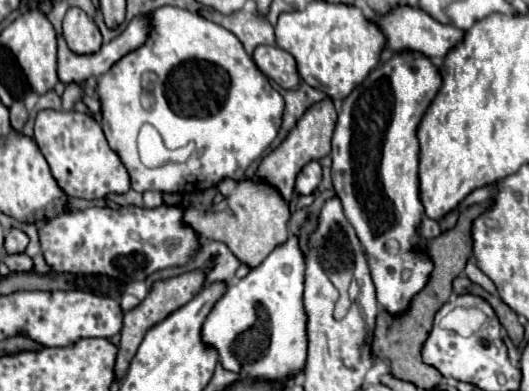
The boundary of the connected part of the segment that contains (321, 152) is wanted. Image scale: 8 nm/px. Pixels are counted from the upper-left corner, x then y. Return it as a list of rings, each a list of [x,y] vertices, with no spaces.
[[[329,98],[313,104],[301,116],[301,120],[297,122],[297,126],[289,132],[289,136],[281,142],[281,146],[275,148],[271,154],[267,154],[259,162],[255,178],[261,180],[261,182],[265,182],[265,184],[269,184],[271,188],[275,188],[283,196],[283,200],[289,202],[291,200],[291,190],[295,188],[295,178],[297,178],[299,170],[307,162],[319,160],[319,158],[323,158],[323,156],[327,156],[331,152],[331,136],[333,136],[335,122],[337,122],[337,112],[335,112],[335,106],[333,106],[333,102]]]

